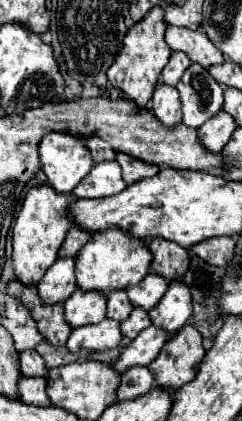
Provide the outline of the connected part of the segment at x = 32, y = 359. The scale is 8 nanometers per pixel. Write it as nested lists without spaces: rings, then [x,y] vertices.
[[[23,350],[19,354],[19,370],[25,376],[43,376],[43,378],[47,378],[45,362],[35,350]]]

